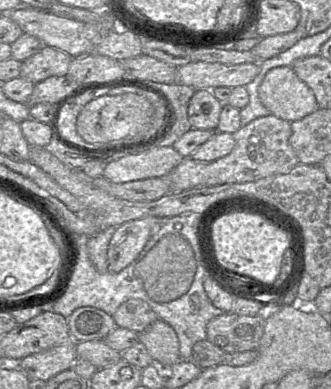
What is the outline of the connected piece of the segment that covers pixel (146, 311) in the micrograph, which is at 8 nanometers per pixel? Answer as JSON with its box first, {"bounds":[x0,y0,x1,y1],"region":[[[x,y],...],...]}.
{"bounds":[113,299,158,333],"region":[[[129,299],[123,302],[113,314],[117,327],[141,333],[158,319],[153,309],[141,299]]]}

